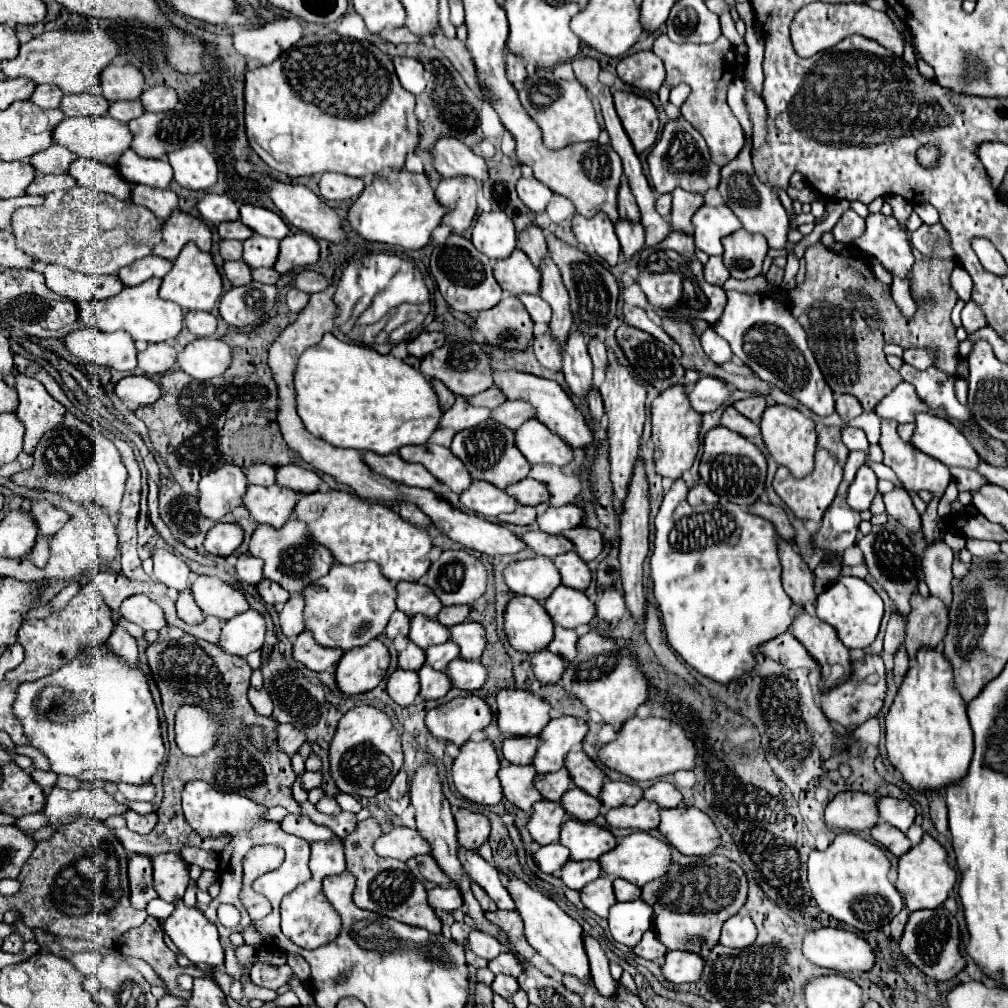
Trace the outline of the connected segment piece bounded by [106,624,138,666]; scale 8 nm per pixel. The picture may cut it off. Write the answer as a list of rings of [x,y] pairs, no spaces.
[[[114,624],[114,630],[112,630],[110,638],[106,640],[106,644],[116,654],[120,654],[120,658],[124,658],[130,666],[136,666],[136,662],[138,662],[138,644],[122,626]]]

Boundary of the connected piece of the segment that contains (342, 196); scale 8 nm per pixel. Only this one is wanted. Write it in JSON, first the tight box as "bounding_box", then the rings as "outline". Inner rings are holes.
{"bounding_box":[318,172,364,200],"outline":[[[326,172],[322,174],[318,186],[322,198],[326,200],[348,200],[360,196],[360,192],[364,190],[364,180],[336,172]]]}

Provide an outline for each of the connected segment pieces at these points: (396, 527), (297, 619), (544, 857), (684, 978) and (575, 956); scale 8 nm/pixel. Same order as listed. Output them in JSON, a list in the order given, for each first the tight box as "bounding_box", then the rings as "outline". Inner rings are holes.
[{"bounding_box":[294,490,432,582],"outline":[[[330,490],[330,492],[312,492],[312,494],[304,494],[294,510],[294,516],[300,518],[302,522],[308,524],[312,540],[324,544],[326,548],[330,548],[330,552],[334,554],[334,558],[340,564],[356,564],[356,562],[366,562],[366,560],[374,560],[380,564],[384,576],[392,582],[400,582],[400,580],[408,580],[408,582],[418,582],[430,568],[430,550],[432,550],[432,538],[426,530],[422,530],[420,526],[414,526],[412,522],[406,522],[400,518],[400,514],[396,514],[392,508],[378,504],[378,502],[366,502],[362,498],[358,498],[352,492],[346,490]]]},{"bounding_box":[280,594,304,638],"outline":[[[292,594],[280,612],[280,626],[288,638],[294,638],[300,632],[304,632],[302,610],[304,610],[304,598],[300,594]]]},{"bounding_box":[534,844,570,874],"outline":[[[546,844],[546,846],[540,846],[538,852],[534,854],[536,864],[546,874],[558,874],[562,870],[562,866],[568,862],[568,858],[570,858],[568,848],[564,848],[562,844]]]},{"bounding_box":[662,952,704,984],"outline":[[[668,952],[666,962],[662,966],[664,978],[672,984],[682,984],[682,982],[696,982],[700,980],[704,970],[704,958],[694,954],[694,952]]]},{"bounding_box":[506,874,590,980],"outline":[[[506,874],[506,888],[510,896],[516,902],[516,910],[520,912],[524,926],[526,926],[526,940],[534,950],[544,956],[552,966],[556,966],[562,974],[576,974],[580,980],[590,978],[590,966],[588,956],[584,954],[584,942],[582,942],[582,926],[570,918],[552,898],[544,896],[542,892],[530,888],[524,880],[520,880],[516,874]]]}]

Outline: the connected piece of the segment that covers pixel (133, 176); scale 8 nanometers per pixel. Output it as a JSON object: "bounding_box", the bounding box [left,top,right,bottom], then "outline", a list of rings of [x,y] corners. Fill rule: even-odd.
{"bounding_box":[118,150,172,188],"outline":[[[126,150],[120,156],[118,170],[132,184],[168,188],[168,184],[172,182],[172,166],[166,160],[142,158],[134,150]]]}

